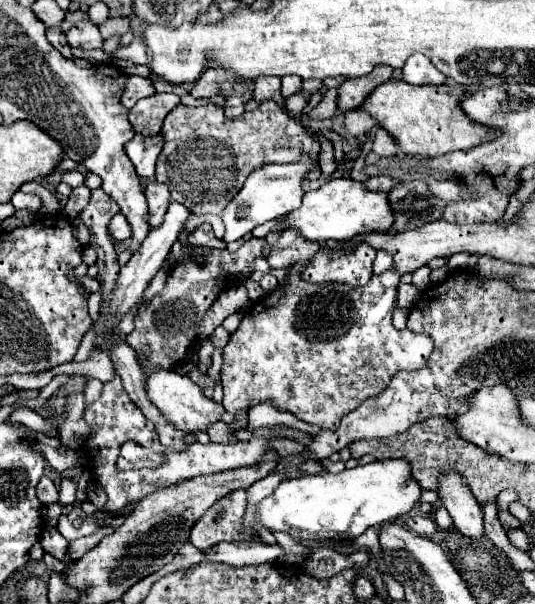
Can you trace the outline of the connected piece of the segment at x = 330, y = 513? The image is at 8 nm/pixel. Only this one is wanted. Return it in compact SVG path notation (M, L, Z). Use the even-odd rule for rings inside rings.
M404 459L374 461L370 465L358 465L344 469L342 473L304 475L286 479L278 489L262 499L254 513L266 531L286 531L294 537L312 541L332 541L338 537L354 539L368 527L392 521L408 513L420 497L420 485L410 473L410 465Z

